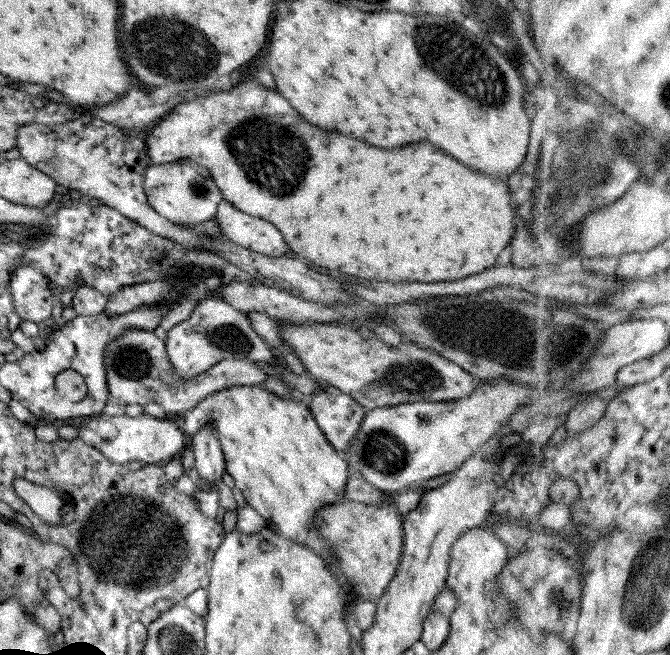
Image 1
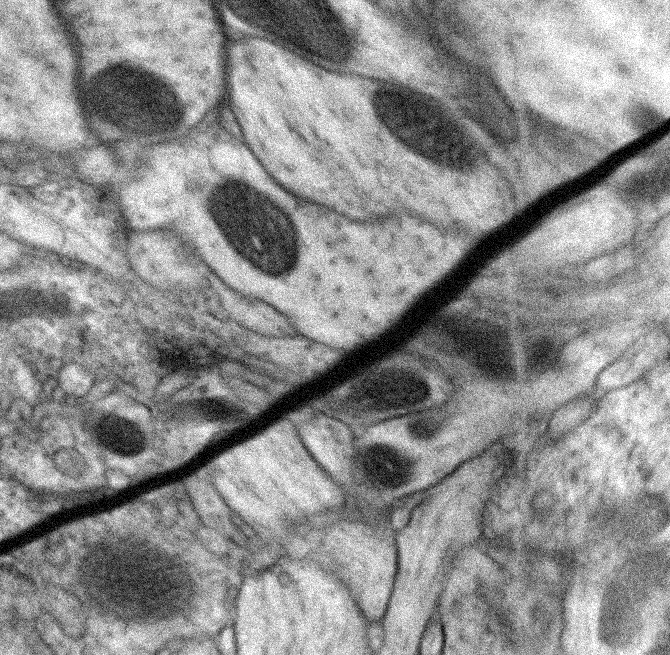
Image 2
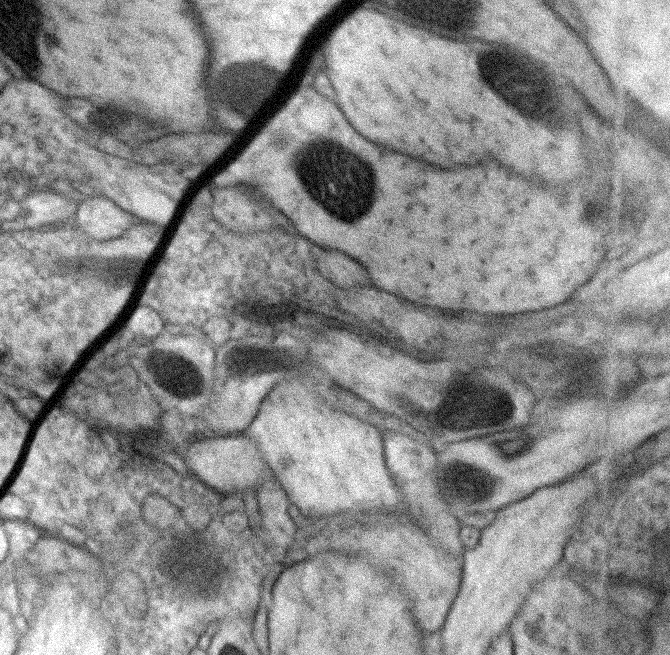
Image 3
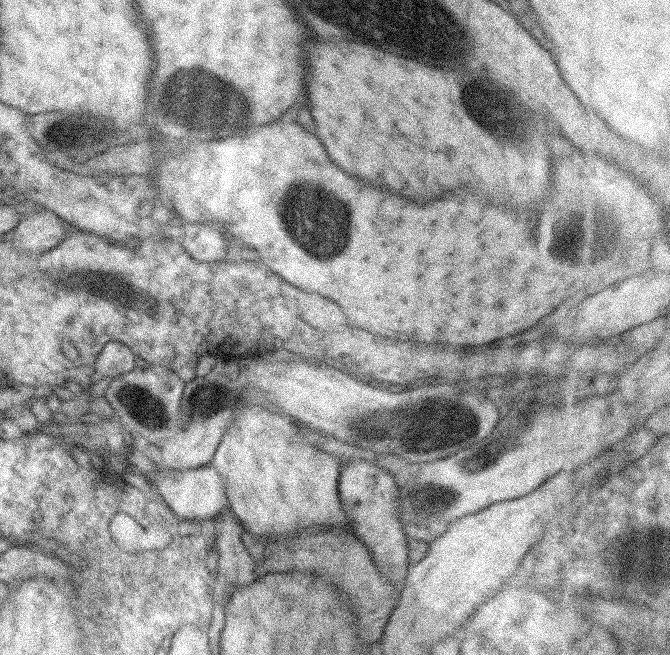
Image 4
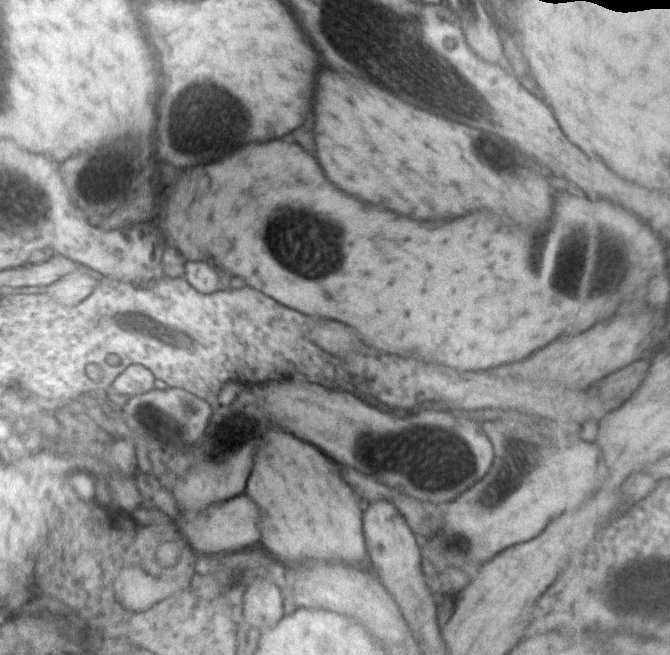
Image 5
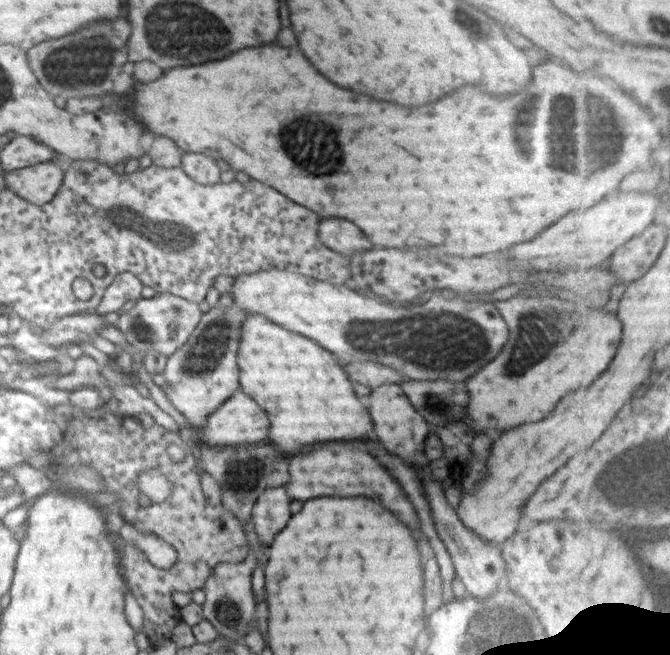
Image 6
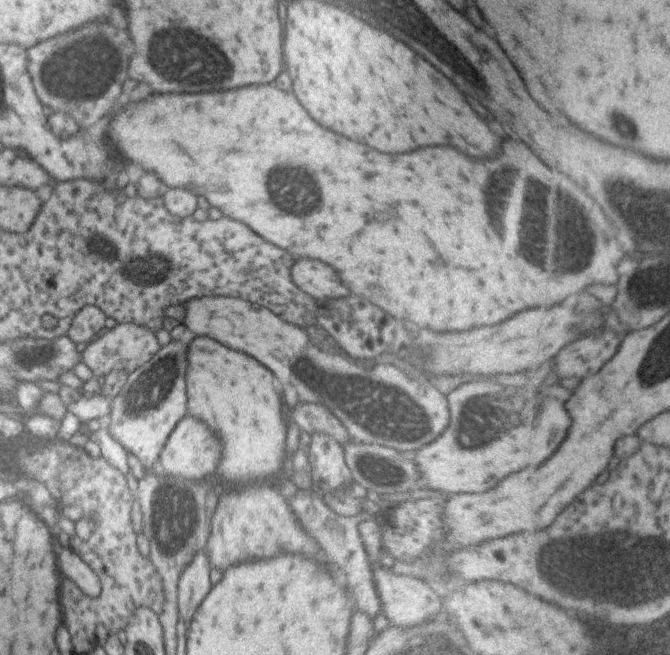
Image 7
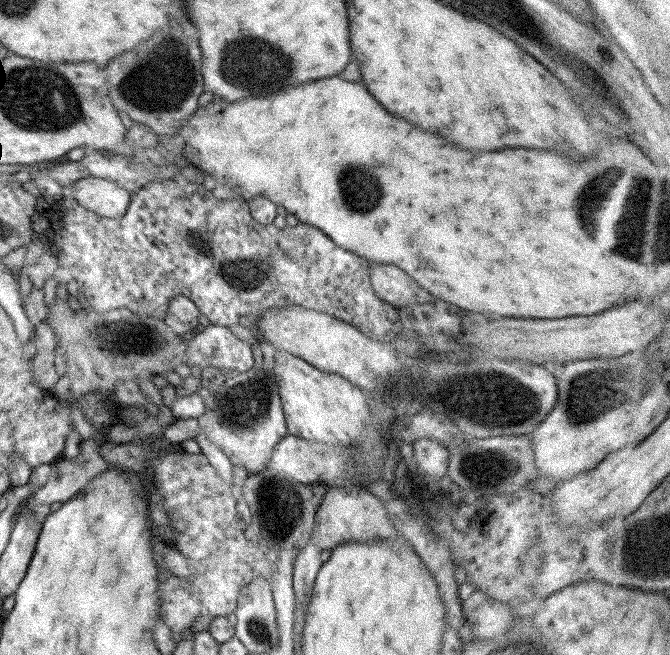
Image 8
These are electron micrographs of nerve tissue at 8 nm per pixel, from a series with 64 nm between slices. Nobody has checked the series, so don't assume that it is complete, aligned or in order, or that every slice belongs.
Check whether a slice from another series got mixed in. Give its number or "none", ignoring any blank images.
none

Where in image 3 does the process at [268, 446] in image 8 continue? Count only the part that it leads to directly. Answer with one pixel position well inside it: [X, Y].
[247, 367]

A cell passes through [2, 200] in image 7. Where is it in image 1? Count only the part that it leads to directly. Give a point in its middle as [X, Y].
[17, 181]

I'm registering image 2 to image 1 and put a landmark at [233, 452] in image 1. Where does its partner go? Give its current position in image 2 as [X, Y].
[227, 484]

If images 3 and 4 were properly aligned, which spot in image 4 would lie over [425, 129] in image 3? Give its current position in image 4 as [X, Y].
[404, 164]

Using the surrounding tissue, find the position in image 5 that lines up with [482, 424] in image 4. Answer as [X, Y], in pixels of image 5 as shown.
[479, 463]

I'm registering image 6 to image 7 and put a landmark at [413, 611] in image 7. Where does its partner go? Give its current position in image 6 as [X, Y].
[480, 568]

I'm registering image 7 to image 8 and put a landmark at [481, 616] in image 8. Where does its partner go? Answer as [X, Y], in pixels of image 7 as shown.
[397, 593]

